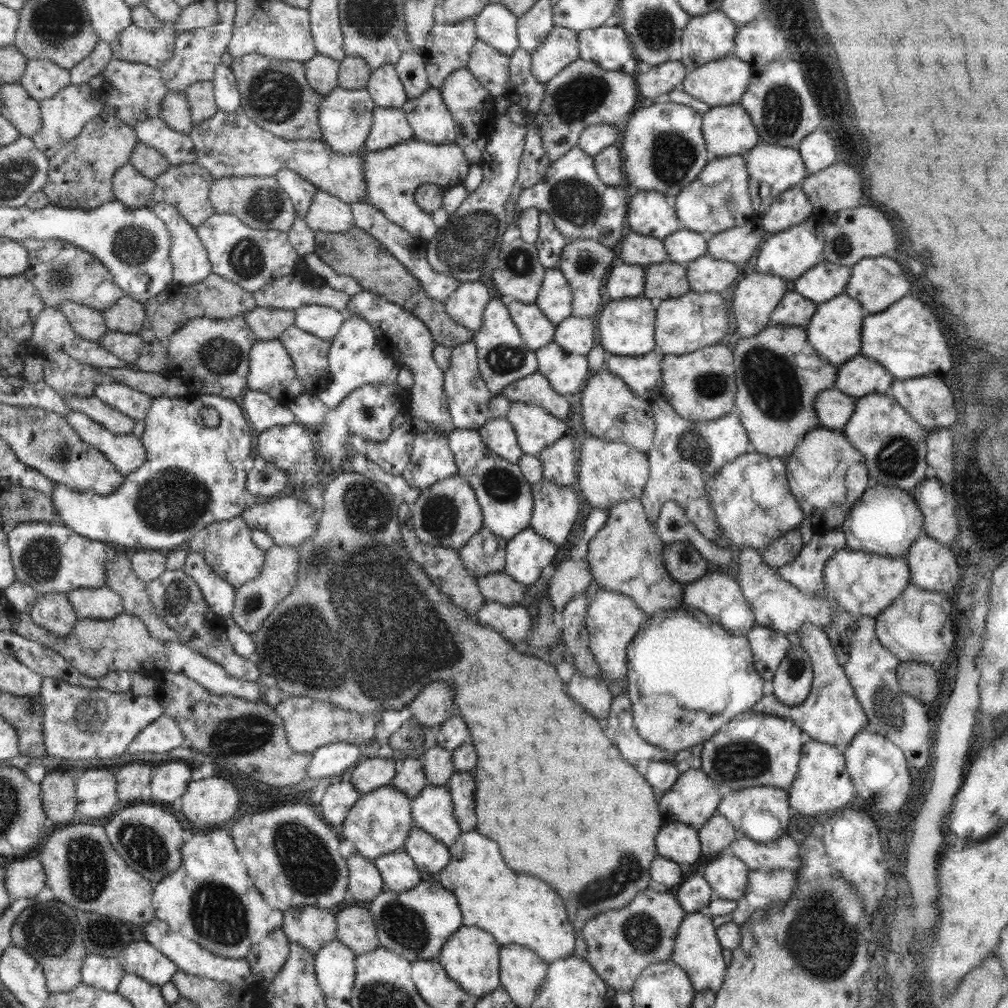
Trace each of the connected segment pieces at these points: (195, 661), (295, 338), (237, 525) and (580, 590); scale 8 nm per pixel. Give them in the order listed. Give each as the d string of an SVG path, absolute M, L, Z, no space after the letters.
M180 640L168 641L165 646L168 650L168 667L164 671L184 674L218 696L238 697L252 702L262 700L256 682L232 678L220 664L198 654Z
M294 325L277 340L290 354L296 377L299 378L304 393L322 397L325 388L332 381L327 360L331 342L317 338Z
M242 516L216 521L205 526L184 547L186 551L189 549L200 552L213 572L235 589L256 578L264 566L265 551L254 544L250 529Z
M572 558L562 561L550 578L548 585L549 600L556 611L562 612L564 606L576 596L585 593L592 582L593 574L587 559Z

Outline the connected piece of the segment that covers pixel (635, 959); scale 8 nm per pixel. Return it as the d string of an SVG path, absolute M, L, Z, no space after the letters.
M648 887L621 909L600 913L584 923L581 936L588 945L586 960L611 991L630 992L648 965L670 961L685 913L672 893L658 892Z

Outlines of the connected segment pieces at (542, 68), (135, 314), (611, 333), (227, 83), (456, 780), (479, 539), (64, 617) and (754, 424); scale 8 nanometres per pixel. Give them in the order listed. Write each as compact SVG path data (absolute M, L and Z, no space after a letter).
M554 25L544 42L531 52L531 72L538 82L545 85L564 67L580 58L577 34L576 30Z
M125 294L114 306L103 312L103 318L110 331L139 335L146 319L145 306Z
M643 295L619 300L605 300L598 316L598 338L605 351L618 356L642 356L657 349L655 317L657 302Z
M218 64L212 78L215 102L220 111L233 113L241 107L235 76L228 66Z
M456 770L445 786L452 800L456 822L458 822L462 832L477 828L476 810L474 810L474 786L476 784L470 778L470 773Z
M484 526L459 548L464 568L476 578L503 572L507 539L492 534Z
M37 593L36 604L33 604L28 613L34 624L48 630L50 634L54 634L58 638L66 638L72 632L78 619L66 593Z
M771 325L751 338L734 338L737 417L747 430L750 443L760 454L786 458L808 431L818 427L815 396L835 386L838 368L822 358L808 343L805 329Z

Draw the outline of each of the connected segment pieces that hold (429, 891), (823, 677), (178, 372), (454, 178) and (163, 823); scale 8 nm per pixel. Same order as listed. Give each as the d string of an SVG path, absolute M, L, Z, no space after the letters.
M420 881L404 892L384 890L370 901L368 910L372 913L381 946L411 963L437 959L444 942L464 925L458 900L440 882Z
M802 624L798 628L798 636L801 639L801 647L810 657L813 668L814 678L808 698L798 706L786 706L768 690L752 706L752 710L793 720L800 727L800 730L803 730L805 738L816 739L818 742L825 742L835 747L838 744L848 746L852 742L852 738L868 726L868 717L856 698L854 687L850 685L848 675L844 673L844 667L836 659L830 637L812 624Z
M240 315L228 319L191 318L169 339L167 366L171 376L178 377L189 387L192 386L198 395L212 394L225 399L234 399L242 394L244 388L247 389L249 352L256 342L256 336Z
M414 138L387 149L368 151L363 162L366 182L365 202L382 211L388 220L426 242L436 234L437 227L432 221L431 213L424 212L414 202L416 188L424 184L435 184L446 189L462 185L471 165L463 150L455 142L436 145Z
M142 801L136 802L134 806L122 804L116 812L118 814L112 814L106 819L108 824L104 826L104 830L108 840L112 842L113 850L122 856L122 860L128 866L132 866L138 874L151 882L179 872L182 865L184 832L172 813L165 812L154 804L144 804Z

